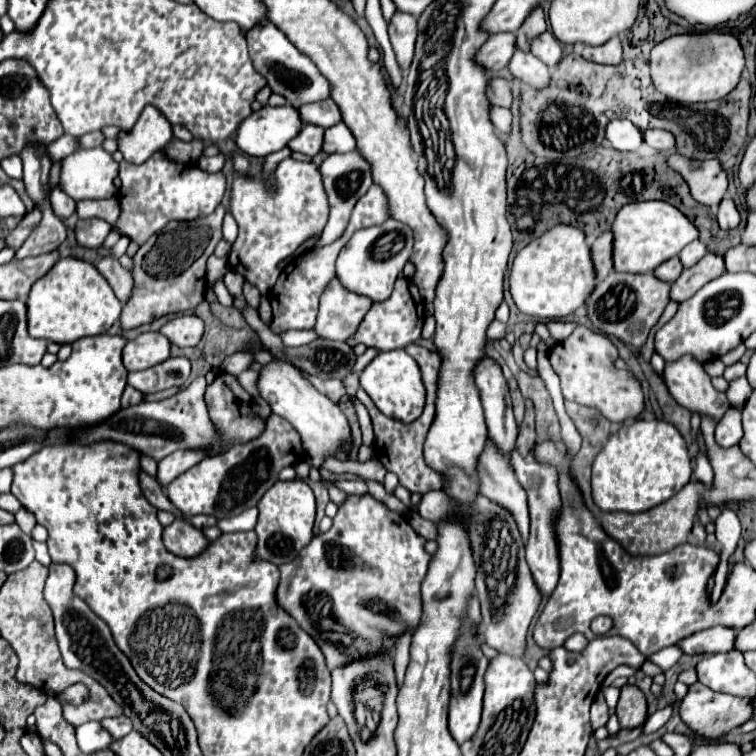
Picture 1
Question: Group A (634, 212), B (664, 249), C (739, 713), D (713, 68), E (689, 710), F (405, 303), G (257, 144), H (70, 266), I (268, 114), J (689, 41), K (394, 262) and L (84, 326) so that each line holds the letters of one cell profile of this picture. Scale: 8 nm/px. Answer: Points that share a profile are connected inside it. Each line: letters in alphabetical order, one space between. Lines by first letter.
A B
C E
D J
F
G I
H L
K

